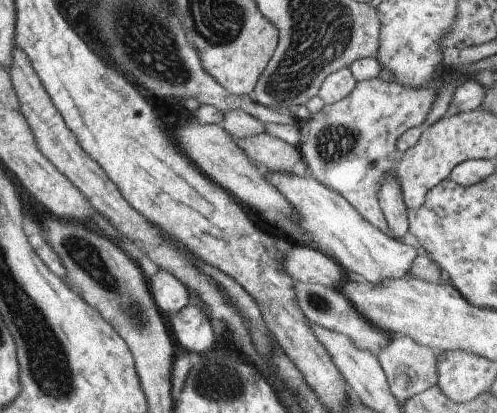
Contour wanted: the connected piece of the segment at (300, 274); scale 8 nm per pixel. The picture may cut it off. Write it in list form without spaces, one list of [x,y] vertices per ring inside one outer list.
[[[306,243],[291,245],[284,269],[293,281],[309,282],[335,290],[348,276],[335,260]]]

